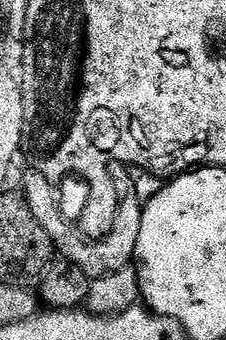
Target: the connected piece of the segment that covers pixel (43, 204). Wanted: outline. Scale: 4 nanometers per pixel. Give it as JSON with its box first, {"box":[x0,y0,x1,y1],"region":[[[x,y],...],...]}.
{"box":[21,163,144,280],"region":[[[116,163],[110,165],[109,171],[111,180],[119,191],[120,213],[127,215],[128,212],[131,215],[131,221],[123,228],[124,234],[127,235],[127,240],[117,241],[115,248],[111,245],[111,242],[113,242],[111,236],[103,236],[99,240],[90,240],[72,221],[71,225],[63,217],[63,208],[59,205],[58,198],[55,197],[56,185],[47,180],[40,172],[27,170],[27,173],[23,176],[23,188],[21,187],[22,195],[26,196],[29,202],[29,210],[33,210],[33,218],[37,218],[41,230],[45,230],[45,234],[49,234],[51,244],[54,246],[56,253],[62,259],[68,260],[73,266],[85,270],[85,274],[90,276],[92,280],[128,267],[134,261],[135,251],[137,250],[137,237],[141,235],[144,201],[142,199],[139,200],[139,192],[135,189],[134,182],[131,181],[130,174],[132,175],[132,173],[129,171],[128,165]]]}

